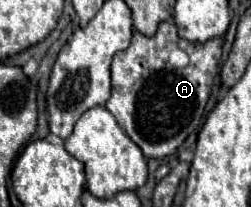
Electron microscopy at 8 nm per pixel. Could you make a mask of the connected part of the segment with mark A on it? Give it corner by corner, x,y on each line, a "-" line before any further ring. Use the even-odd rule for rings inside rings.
173,21
159,25
153,37
133,33
131,45
119,51
111,63
111,99
107,109
113,113
125,133
141,147
145,157
163,159
171,155
189,133
193,133
203,117
211,85
219,73
223,39
211,39
207,43
189,43
177,35
-
181,47
189,55
185,69
175,69
169,63
169,51

